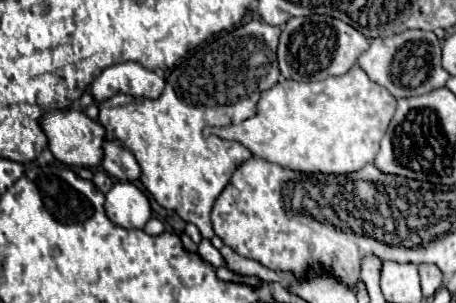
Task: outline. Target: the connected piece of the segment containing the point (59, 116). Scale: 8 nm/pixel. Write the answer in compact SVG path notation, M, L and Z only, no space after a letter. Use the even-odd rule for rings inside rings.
M74 107L48 111L42 115L40 123L48 137L48 149L58 161L70 167L98 167L102 163L102 143L106 141L106 131L102 131L102 125L88 119L82 111Z

